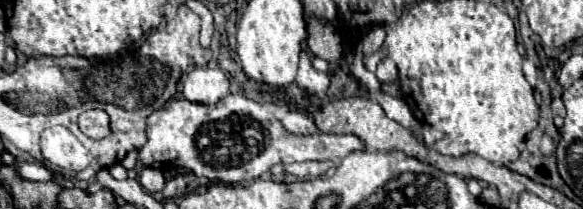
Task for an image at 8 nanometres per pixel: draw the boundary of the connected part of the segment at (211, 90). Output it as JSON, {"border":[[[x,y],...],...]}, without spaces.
{"border":[[[194,69],[184,81],[184,97],[194,103],[214,105],[230,93],[230,81],[222,69]]]}

